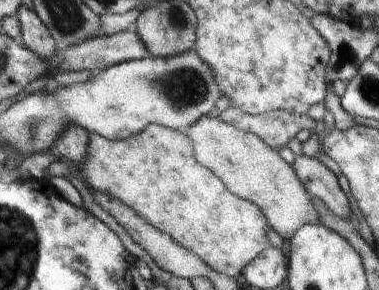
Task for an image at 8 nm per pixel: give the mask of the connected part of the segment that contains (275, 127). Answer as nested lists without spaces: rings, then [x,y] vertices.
[[[231,105],[225,111],[221,111],[219,118],[242,131],[257,135],[267,147],[271,147],[277,153],[282,147],[287,147],[287,144],[291,143],[291,139],[295,138],[295,135],[287,135],[287,129],[291,129],[292,125],[290,123],[292,115],[288,112],[277,115],[271,112],[268,115],[252,115]]]

